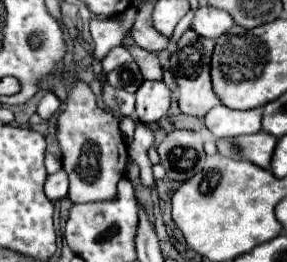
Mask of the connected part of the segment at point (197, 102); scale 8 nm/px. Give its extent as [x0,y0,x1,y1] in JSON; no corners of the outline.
[171,27,221,117]

